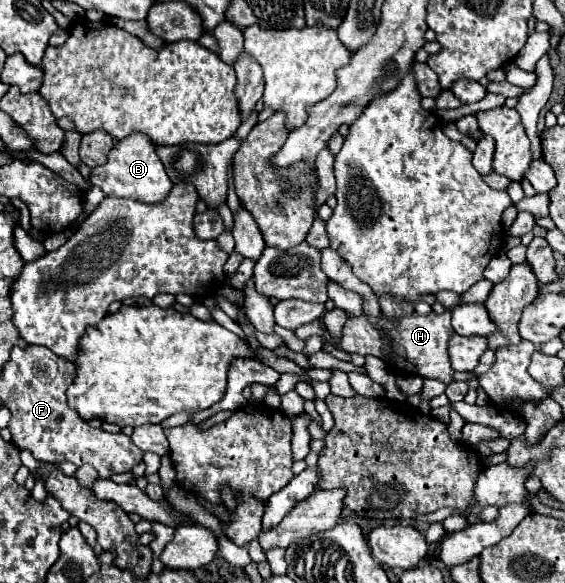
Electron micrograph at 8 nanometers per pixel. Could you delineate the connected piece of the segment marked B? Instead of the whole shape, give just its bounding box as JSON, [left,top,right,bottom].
[91,132,173,204]

